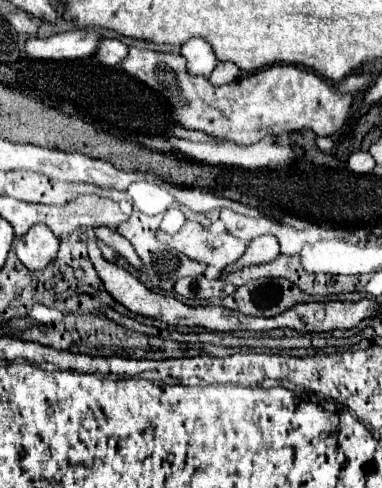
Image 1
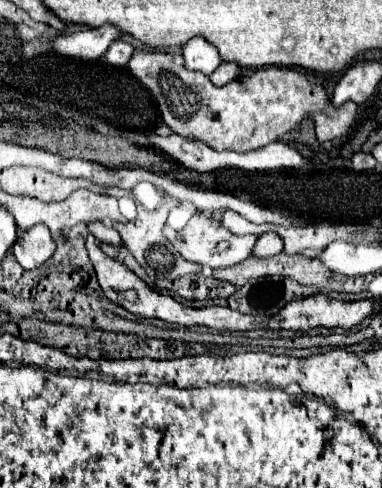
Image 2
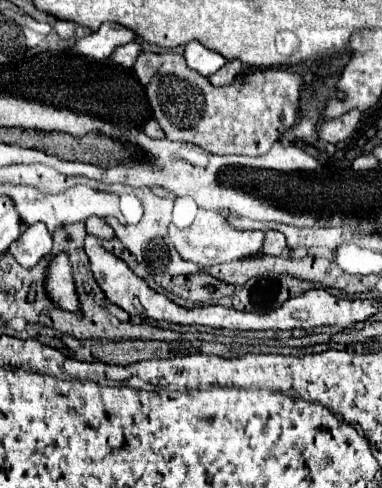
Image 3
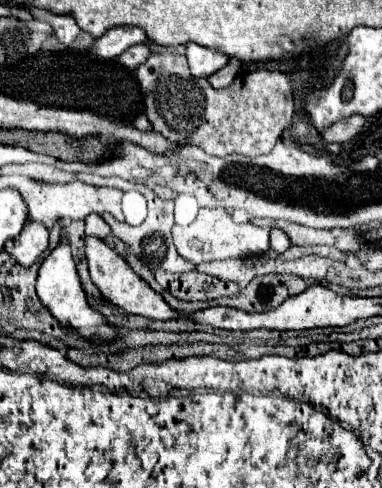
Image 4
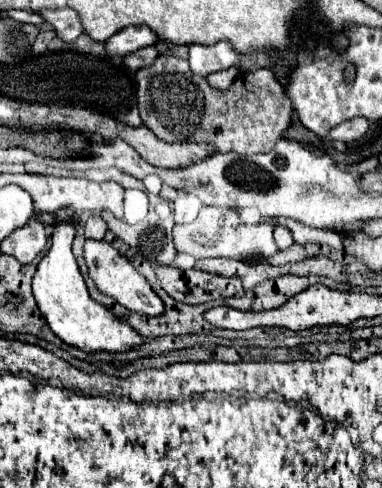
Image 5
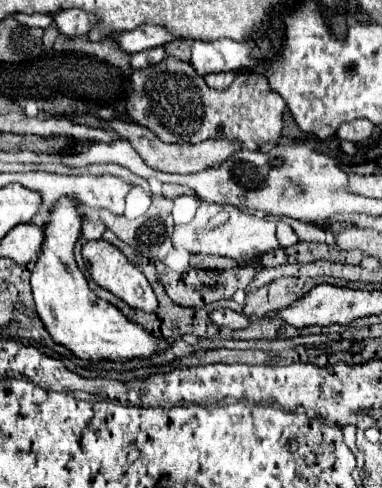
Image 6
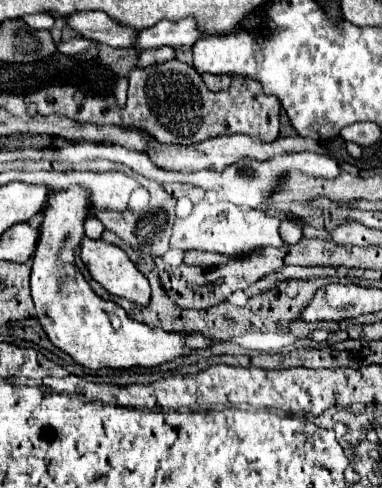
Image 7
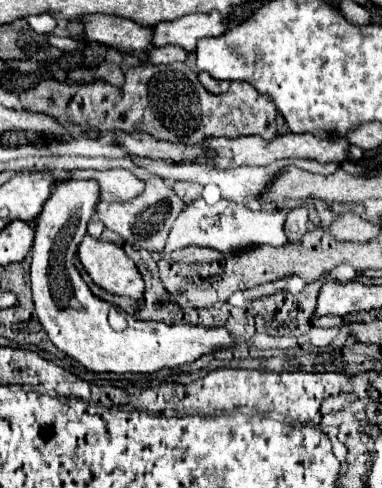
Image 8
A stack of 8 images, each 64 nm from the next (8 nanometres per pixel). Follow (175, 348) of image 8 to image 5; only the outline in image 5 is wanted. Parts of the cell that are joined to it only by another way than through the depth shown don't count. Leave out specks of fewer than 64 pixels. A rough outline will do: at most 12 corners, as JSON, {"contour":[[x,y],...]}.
{"contour":[[58,220],[32,290],[50,330],[82,352],[128,352],[144,338],[92,300]]}

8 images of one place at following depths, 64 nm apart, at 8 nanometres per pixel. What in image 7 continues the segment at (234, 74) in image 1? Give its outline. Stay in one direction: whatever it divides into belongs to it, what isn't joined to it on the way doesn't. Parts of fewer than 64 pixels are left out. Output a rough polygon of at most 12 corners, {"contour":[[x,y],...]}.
{"contour":[[208,76],[202,80],[212,92],[228,90],[230,76]]}

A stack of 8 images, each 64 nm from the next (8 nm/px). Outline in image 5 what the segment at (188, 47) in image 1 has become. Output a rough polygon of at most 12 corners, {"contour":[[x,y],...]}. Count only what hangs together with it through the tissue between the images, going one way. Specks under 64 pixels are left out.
{"contour":[[228,40],[192,44],[188,60],[194,74],[236,66],[240,54]]}

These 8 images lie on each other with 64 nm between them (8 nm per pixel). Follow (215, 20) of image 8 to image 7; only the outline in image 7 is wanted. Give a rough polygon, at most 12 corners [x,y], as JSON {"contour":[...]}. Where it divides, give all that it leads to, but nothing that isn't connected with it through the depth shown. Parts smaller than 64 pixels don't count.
{"contour":[[194,18],[140,30],[136,48],[190,46],[202,38]]}

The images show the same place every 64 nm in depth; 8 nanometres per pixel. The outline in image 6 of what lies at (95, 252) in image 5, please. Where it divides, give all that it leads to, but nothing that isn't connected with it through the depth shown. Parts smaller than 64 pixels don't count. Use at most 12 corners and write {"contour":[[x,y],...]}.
{"contour":[[106,240],[86,242],[90,278],[142,312],[158,300],[146,276]]}

